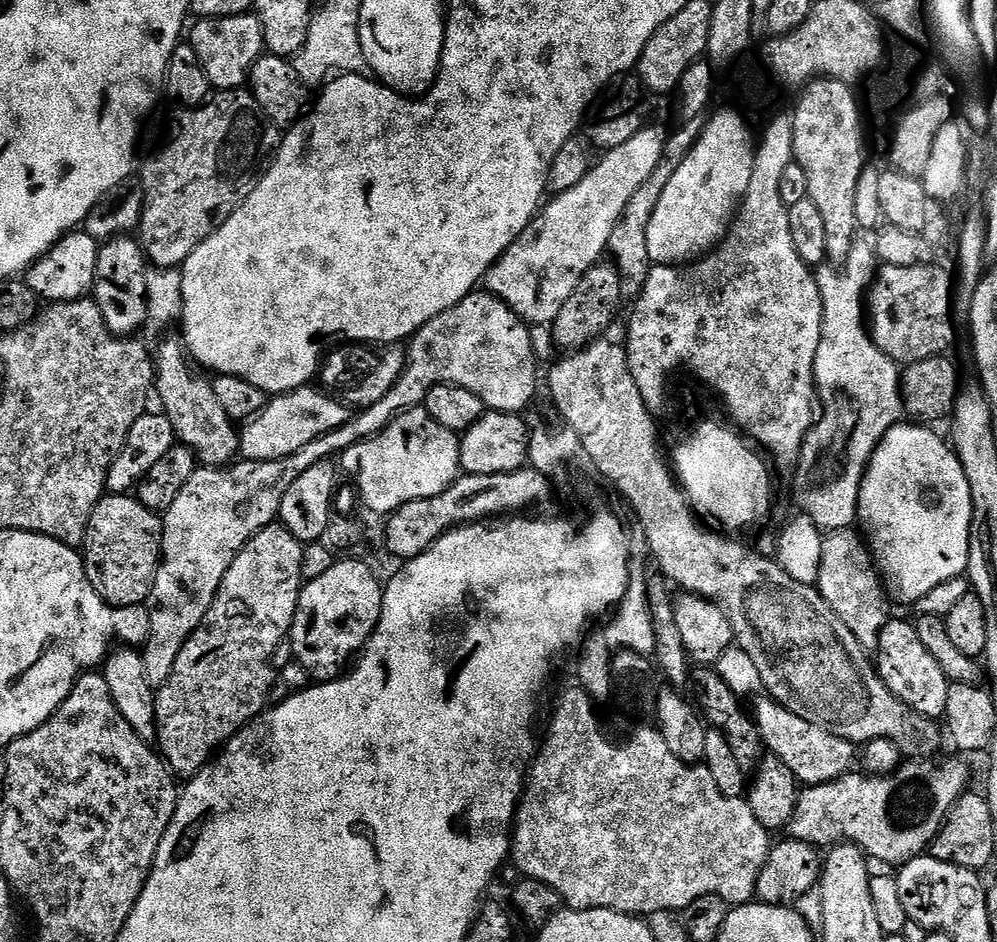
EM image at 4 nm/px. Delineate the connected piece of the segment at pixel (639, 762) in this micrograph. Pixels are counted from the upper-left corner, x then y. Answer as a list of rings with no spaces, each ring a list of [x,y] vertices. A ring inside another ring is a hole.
[[[573,686],[568,693],[560,700],[560,705],[556,708],[556,713],[552,716],[552,725],[548,728],[548,737],[543,737],[542,743],[539,745],[538,751],[531,761],[530,771],[526,776],[526,787],[524,795],[520,799],[520,806],[516,810],[516,822],[512,830],[512,851],[510,853],[511,863],[516,863],[516,868],[529,880],[537,880],[538,882],[546,882],[546,886],[550,886],[558,895],[561,901],[569,909],[581,912],[582,910],[594,910],[595,908],[605,908],[606,910],[614,910],[615,912],[624,912],[628,916],[635,916],[637,918],[646,918],[650,914],[654,914],[658,910],[670,910],[671,912],[680,912],[686,910],[694,902],[698,902],[698,898],[703,896],[721,896],[722,899],[727,900],[729,905],[735,906],[737,904],[749,903],[755,897],[756,883],[764,869],[764,863],[768,860],[768,853],[770,851],[770,833],[767,828],[762,826],[762,822],[758,822],[758,818],[754,816],[754,810],[748,805],[747,799],[741,798],[739,800],[731,800],[726,794],[722,794],[722,790],[718,790],[718,782],[714,782],[714,774],[710,774],[710,770],[703,763],[687,764],[682,762],[682,758],[678,758],[678,754],[674,754],[670,750],[670,746],[666,746],[666,738],[662,738],[662,734],[655,727],[647,728],[644,724],[627,724],[626,721],[620,720],[617,724],[607,724],[606,721],[600,720],[600,716],[595,712],[594,701],[585,694],[583,688]]]

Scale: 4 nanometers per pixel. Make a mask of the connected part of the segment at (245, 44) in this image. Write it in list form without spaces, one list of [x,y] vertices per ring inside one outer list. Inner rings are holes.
[[[255,14],[227,16],[226,18],[200,18],[190,28],[190,43],[198,62],[206,74],[209,85],[216,90],[240,90],[249,83],[252,67],[265,51],[264,31]]]

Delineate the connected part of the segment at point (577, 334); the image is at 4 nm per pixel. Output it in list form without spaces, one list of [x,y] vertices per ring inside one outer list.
[[[610,262],[596,264],[586,272],[550,325],[555,347],[562,352],[576,351],[599,339],[613,322],[621,298],[624,298],[623,280],[615,265]]]

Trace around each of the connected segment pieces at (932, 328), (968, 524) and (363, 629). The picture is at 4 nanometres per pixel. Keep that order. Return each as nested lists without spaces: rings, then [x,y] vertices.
[[[933,262],[923,264],[922,266],[890,266],[883,265],[875,273],[874,279],[870,285],[870,295],[866,300],[866,312],[870,317],[870,331],[872,333],[872,341],[878,346],[878,350],[882,350],[882,354],[886,354],[890,359],[895,360],[901,366],[907,366],[914,362],[922,362],[931,356],[945,355],[949,350],[948,347],[956,340],[956,328],[952,325],[952,316],[954,317],[954,276],[947,272],[944,268],[939,268],[939,263]]]
[[[901,422],[884,436],[883,440],[876,445],[871,460],[868,461],[868,469],[865,470],[860,483],[858,506],[856,507],[856,519],[866,537],[872,559],[876,562],[880,579],[884,581],[885,593],[892,598],[897,596],[902,603],[908,604],[908,606],[915,605],[917,600],[926,598],[926,594],[930,594],[930,590],[942,586],[942,582],[950,582],[950,578],[964,576],[968,571],[968,559],[972,549],[972,491],[970,490],[970,482],[966,478],[962,462],[957,458],[951,443],[945,437],[943,440],[938,433],[931,432],[928,428],[931,427],[920,422]]]
[[[340,558],[321,576],[307,581],[300,589],[300,601],[294,614],[294,622],[290,633],[292,652],[295,663],[300,664],[316,682],[327,682],[345,675],[346,669],[357,659],[358,653],[372,637],[372,631],[378,626],[384,601],[384,584],[360,560]]]

